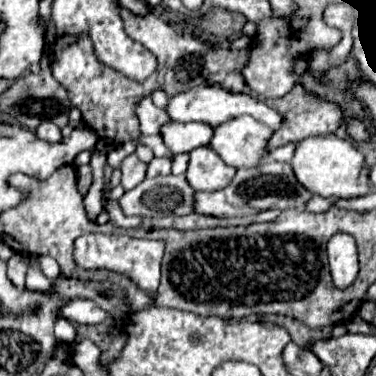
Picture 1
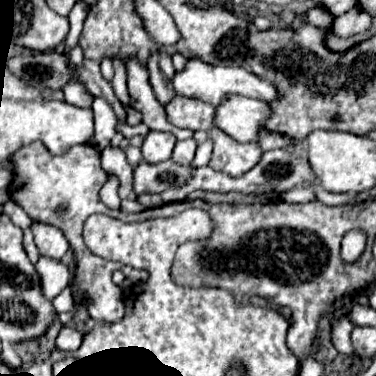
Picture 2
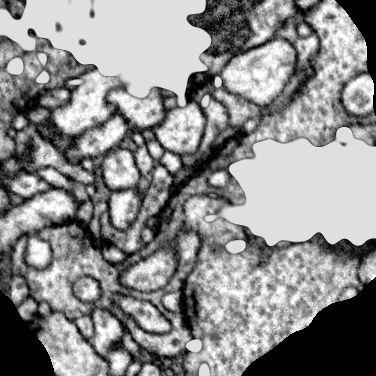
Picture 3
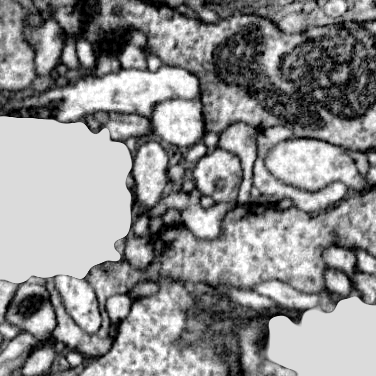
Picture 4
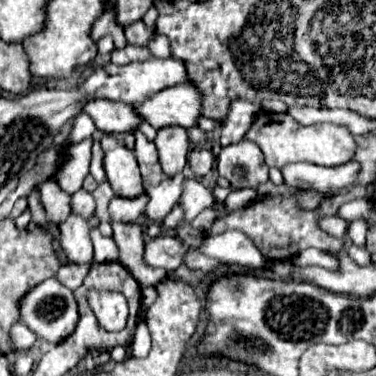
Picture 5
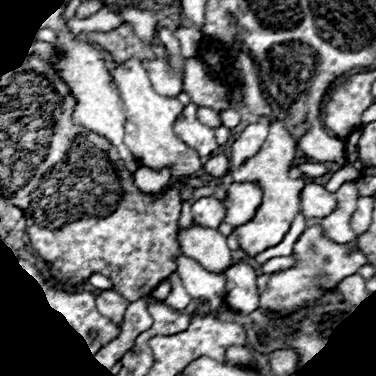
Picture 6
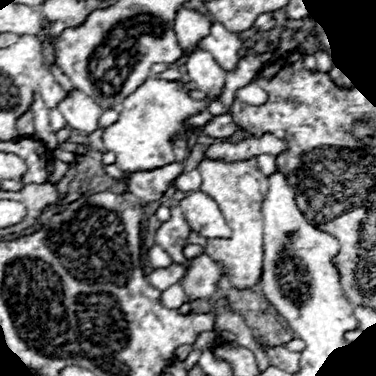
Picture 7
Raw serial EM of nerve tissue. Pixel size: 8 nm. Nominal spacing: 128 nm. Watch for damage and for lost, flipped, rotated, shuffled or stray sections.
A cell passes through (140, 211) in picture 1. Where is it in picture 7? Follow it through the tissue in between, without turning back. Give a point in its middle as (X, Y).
(80, 113)

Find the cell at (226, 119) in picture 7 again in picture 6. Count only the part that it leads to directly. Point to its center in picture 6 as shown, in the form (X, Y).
(209, 211)

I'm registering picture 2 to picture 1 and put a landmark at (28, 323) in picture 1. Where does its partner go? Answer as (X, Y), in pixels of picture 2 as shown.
(39, 290)

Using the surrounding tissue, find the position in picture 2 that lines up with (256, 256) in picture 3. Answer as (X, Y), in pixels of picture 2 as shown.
(208, 300)

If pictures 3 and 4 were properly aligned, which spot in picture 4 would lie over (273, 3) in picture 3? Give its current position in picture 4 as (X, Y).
(370, 118)

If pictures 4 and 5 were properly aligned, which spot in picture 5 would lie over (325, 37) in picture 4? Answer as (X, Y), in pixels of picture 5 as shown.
(339, 15)

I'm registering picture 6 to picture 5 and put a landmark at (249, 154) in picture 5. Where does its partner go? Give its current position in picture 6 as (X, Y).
(177, 136)

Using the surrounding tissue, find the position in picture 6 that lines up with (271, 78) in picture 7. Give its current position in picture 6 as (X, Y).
(154, 274)

